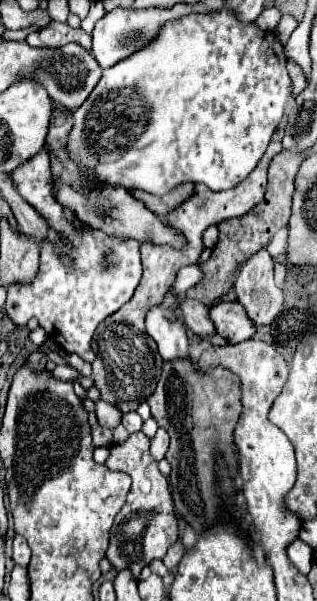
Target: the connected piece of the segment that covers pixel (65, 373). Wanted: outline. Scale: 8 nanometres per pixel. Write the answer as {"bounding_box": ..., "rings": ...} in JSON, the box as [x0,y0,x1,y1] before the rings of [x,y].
{"bounding_box":[53,366,79,382],"rings":[[[57,366],[57,368],[53,370],[53,376],[55,376],[57,380],[71,380],[71,382],[75,382],[79,374],[77,374],[77,370],[71,368],[71,366]]]}

